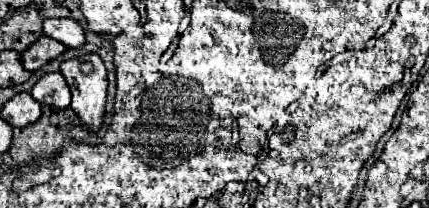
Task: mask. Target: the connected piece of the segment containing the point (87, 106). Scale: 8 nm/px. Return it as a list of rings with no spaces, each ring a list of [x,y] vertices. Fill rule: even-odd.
[[[86,53],[84,57],[68,59],[60,65],[60,73],[70,85],[72,91],[72,109],[80,115],[82,125],[90,131],[98,131],[102,125],[104,103],[106,103],[106,67],[98,53]],[[80,59],[86,59],[94,65],[90,75],[80,71]]]

